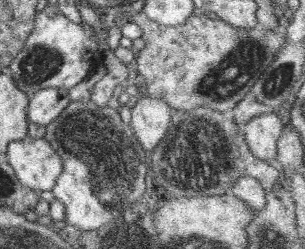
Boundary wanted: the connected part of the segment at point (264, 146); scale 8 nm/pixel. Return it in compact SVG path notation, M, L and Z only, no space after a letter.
M276 112L251 117L242 125L243 138L250 151L259 160L274 164L277 156L277 139L282 135L284 125Z

